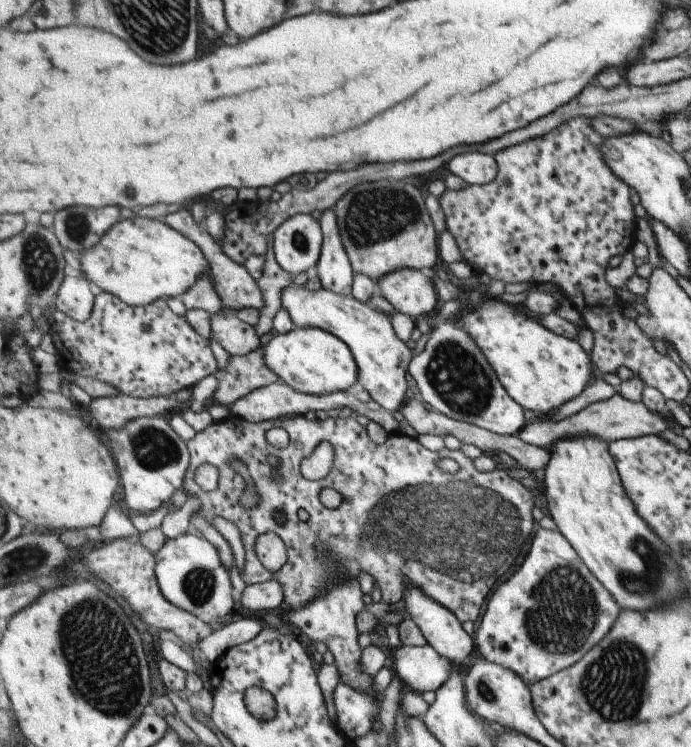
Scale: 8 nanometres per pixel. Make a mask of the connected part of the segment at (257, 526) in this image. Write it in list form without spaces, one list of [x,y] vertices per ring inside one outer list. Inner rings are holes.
[[[346,413],[332,414],[326,420],[320,421],[308,420],[305,416],[299,415],[265,420],[263,422],[251,422],[241,418],[241,416],[230,414],[225,419],[213,423],[207,430],[202,430],[201,432],[196,433],[194,438],[188,442],[188,446],[189,452],[192,455],[192,464],[189,465],[188,474],[185,477],[184,488],[189,492],[188,499],[199,498],[204,505],[204,508],[199,510],[199,512],[196,512],[196,514],[199,514],[199,516],[203,514],[205,516],[205,520],[207,520],[209,524],[213,524],[213,522],[215,522],[215,518],[220,516],[238,527],[245,550],[245,562],[242,576],[243,583],[245,585],[254,585],[277,580],[277,582],[283,586],[287,606],[293,610],[301,610],[304,609],[305,606],[309,606],[309,602],[313,602],[317,596],[321,596],[321,594],[323,594],[329,586],[343,582],[343,578],[349,578],[349,576],[351,576],[351,578],[358,579],[360,572],[367,572],[373,581],[375,581],[375,584],[377,584],[383,596],[383,600],[387,601],[389,604],[403,604],[405,594],[408,593],[409,586],[413,586],[413,584],[415,584],[419,590],[423,590],[423,592],[425,592],[425,596],[427,596],[427,598],[433,598],[435,602],[439,602],[441,606],[445,606],[445,608],[451,610],[451,612],[453,612],[453,614],[455,614],[461,622],[467,622],[469,620],[471,620],[471,622],[481,622],[481,619],[485,616],[485,611],[488,609],[490,595],[492,595],[503,582],[507,582],[509,578],[513,578],[513,574],[517,574],[517,570],[519,570],[521,568],[521,564],[525,562],[525,556],[529,554],[529,548],[533,544],[533,538],[537,536],[538,520],[537,518],[533,518],[535,496],[533,496],[533,492],[531,492],[527,486],[523,486],[523,484],[521,484],[520,480],[513,480],[513,478],[509,476],[510,470],[495,469],[493,472],[481,472],[481,470],[477,470],[477,467],[475,466],[475,459],[467,457],[467,454],[464,454],[462,448],[458,450],[450,450],[444,447],[439,451],[431,451],[425,448],[421,442],[418,442],[415,437],[409,437],[403,433],[391,434],[389,440],[387,440],[383,446],[379,446],[379,444],[375,444],[374,440],[371,440],[367,427],[363,426],[363,424],[359,424],[359,422],[357,422],[357,418],[347,416]],[[275,427],[281,427],[289,434],[290,443],[284,449],[272,446],[269,442],[267,442],[267,438],[265,438],[267,430]],[[325,440],[329,441],[331,446],[333,446],[333,450],[335,450],[333,470],[331,470],[331,472],[329,472],[329,476],[325,476],[323,480],[309,480],[303,476],[301,467],[302,462],[305,458],[309,458],[309,456],[315,452],[315,442],[322,443]],[[269,455],[277,458],[279,462],[278,467],[276,467],[279,468],[277,470],[279,472],[279,476],[277,476],[277,478],[273,478],[275,468],[272,468],[269,465],[269,460],[267,460]],[[235,457],[239,458],[239,460],[243,460],[243,462],[247,464],[248,472],[251,474],[253,480],[253,487],[258,494],[258,501],[252,508],[245,508],[239,504],[239,499],[241,498],[241,494],[243,494],[243,490],[245,490],[247,484],[245,484],[243,476],[241,476],[239,472],[235,472],[235,468],[231,466],[231,462],[235,460]],[[443,458],[452,458],[455,460],[459,464],[459,470],[453,474],[443,472],[443,470],[441,470],[441,466],[439,466],[439,462],[441,462]],[[202,464],[210,464],[218,468],[219,485],[213,491],[203,491],[203,488],[195,482],[195,470],[197,470],[197,468],[199,468]],[[325,488],[333,488],[345,497],[343,503],[333,511],[327,508],[327,506],[321,502],[321,498],[319,498],[319,496],[321,496],[321,492],[323,492]],[[277,514],[283,514],[283,516],[285,516],[285,524],[281,524],[281,522],[277,520]],[[268,532],[276,532],[279,534],[279,536],[281,536],[281,538],[285,541],[288,548],[289,560],[287,560],[287,564],[285,564],[285,566],[277,572],[267,570],[267,568],[263,566],[261,560],[259,560],[259,556],[257,556],[257,540],[259,540],[259,536]]]

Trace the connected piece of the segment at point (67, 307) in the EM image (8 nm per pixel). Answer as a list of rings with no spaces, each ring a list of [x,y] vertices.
[[[66,276],[56,296],[54,308],[65,311],[71,318],[87,322],[91,318],[96,296],[89,288],[89,279]]]

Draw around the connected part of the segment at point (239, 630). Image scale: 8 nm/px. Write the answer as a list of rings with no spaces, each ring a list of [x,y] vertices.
[[[243,618],[229,623],[218,631],[213,631],[209,638],[201,642],[201,650],[211,662],[217,662],[228,650],[234,646],[251,642],[263,630],[259,620]]]

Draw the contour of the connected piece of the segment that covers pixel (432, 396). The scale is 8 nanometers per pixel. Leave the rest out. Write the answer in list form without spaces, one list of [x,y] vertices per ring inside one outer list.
[[[447,321],[433,329],[424,349],[413,357],[409,373],[427,406],[453,419],[503,436],[518,435],[527,425],[524,406],[508,393],[492,363],[465,326],[459,328]]]

